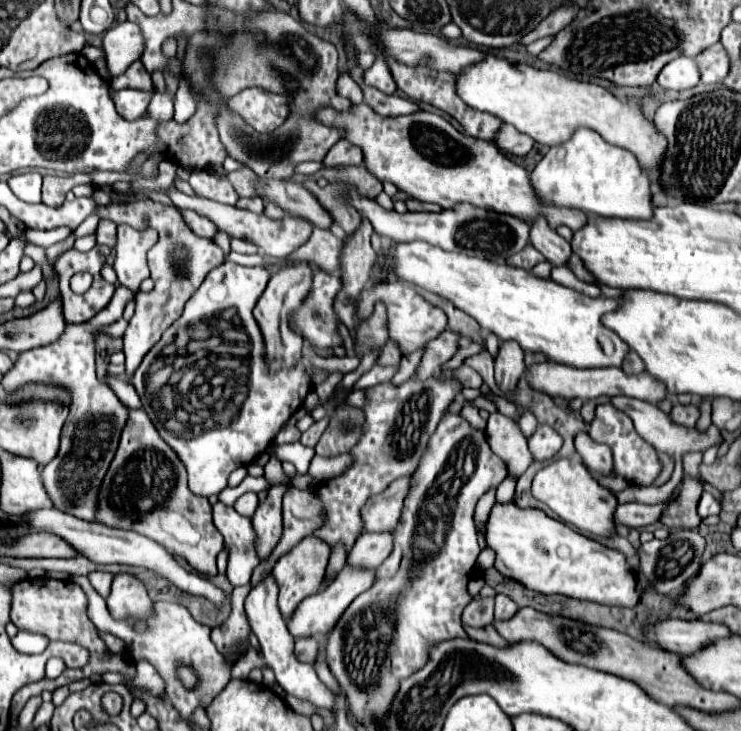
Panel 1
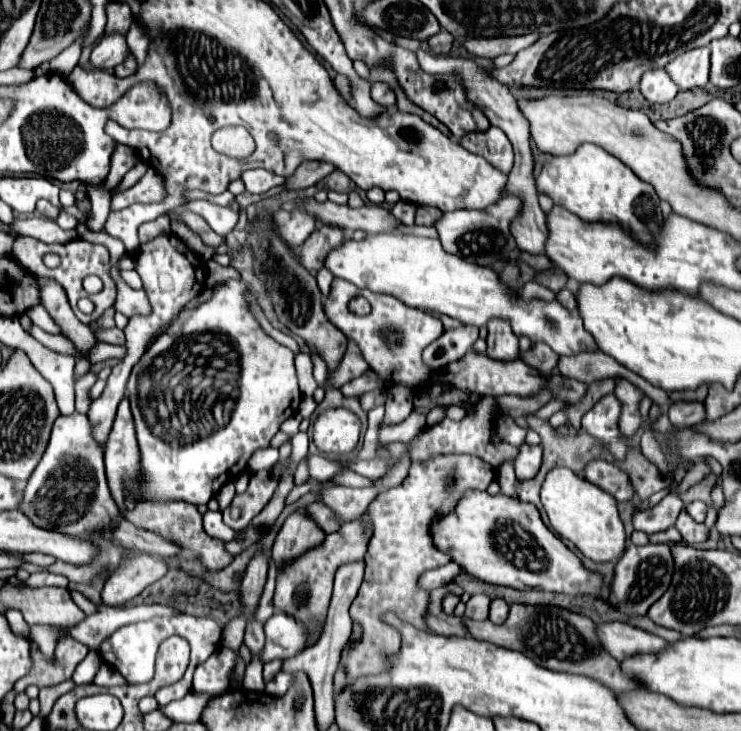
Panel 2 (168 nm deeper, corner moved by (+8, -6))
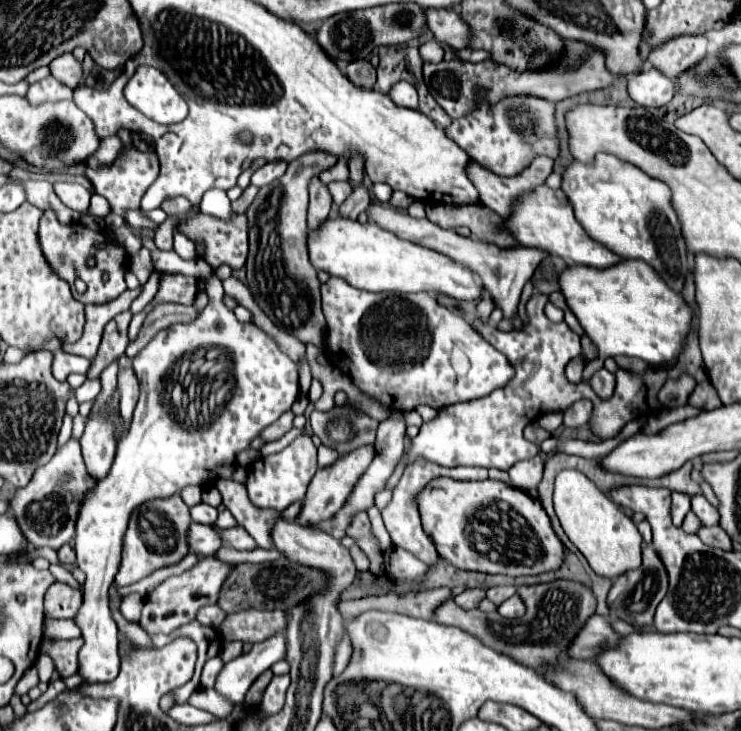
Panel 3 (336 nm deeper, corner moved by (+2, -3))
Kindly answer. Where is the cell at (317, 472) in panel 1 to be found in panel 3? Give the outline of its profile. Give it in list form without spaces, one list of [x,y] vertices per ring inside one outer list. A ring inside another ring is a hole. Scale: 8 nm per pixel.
[[[419,460],[411,466],[407,466],[407,470],[403,472],[399,484],[393,488],[393,498],[391,502],[381,510],[383,522],[391,534],[391,542],[407,552],[411,552],[415,558],[423,560],[425,564],[437,564],[439,562],[439,554],[433,546],[433,542],[429,540],[429,536],[425,534],[423,526],[421,526],[421,516],[419,516],[419,508],[417,508],[417,494],[433,480],[433,478],[453,478],[453,480],[487,480],[487,470],[485,468],[477,468],[477,466],[455,466],[455,468],[445,468],[427,460]]]

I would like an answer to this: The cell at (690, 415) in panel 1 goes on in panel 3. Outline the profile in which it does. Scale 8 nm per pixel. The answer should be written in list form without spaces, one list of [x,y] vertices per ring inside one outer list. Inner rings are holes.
[[[705,380],[705,382],[697,384],[695,390],[691,392],[689,404],[695,408],[701,408],[701,410],[715,410],[721,406],[721,400],[719,400],[713,384],[709,380]]]

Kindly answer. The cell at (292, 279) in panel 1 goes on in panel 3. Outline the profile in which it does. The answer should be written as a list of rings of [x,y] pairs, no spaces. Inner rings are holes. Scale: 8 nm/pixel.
[[[357,186],[353,190],[353,194],[339,206],[339,214],[341,218],[349,218],[349,220],[357,220],[357,216],[371,204],[371,196],[363,186]]]

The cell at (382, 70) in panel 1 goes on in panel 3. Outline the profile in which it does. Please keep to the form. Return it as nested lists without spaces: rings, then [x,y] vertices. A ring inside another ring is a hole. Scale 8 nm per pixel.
[[[397,82],[389,90],[389,98],[403,108],[417,108],[417,90],[409,82]]]

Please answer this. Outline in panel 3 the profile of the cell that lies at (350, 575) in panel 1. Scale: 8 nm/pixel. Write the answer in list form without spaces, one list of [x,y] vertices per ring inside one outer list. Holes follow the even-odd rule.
[[[275,632],[275,636],[253,644],[251,652],[243,658],[227,662],[215,682],[215,690],[235,704],[243,704],[249,686],[255,678],[271,668],[275,662],[283,660],[287,652],[285,632]]]

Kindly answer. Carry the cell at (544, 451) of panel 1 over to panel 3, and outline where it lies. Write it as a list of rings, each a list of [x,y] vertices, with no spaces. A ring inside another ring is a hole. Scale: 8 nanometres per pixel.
[[[541,456],[521,460],[521,462],[513,464],[511,470],[509,470],[509,476],[511,476],[511,486],[515,486],[515,488],[521,488],[521,490],[535,488],[539,484],[541,476],[543,476]]]

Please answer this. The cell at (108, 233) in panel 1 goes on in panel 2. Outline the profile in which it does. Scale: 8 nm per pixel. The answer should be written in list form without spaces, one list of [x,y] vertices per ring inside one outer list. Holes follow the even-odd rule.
[[[153,167],[147,169],[147,173],[129,189],[113,195],[111,199],[111,211],[115,209],[125,209],[133,203],[159,203],[165,195],[165,187],[163,187],[163,179],[161,175],[157,175],[157,171],[153,171]]]

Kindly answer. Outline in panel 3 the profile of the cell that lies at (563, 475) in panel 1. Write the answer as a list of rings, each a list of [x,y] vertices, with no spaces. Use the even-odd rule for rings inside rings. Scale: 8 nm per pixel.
[[[561,470],[555,478],[553,492],[555,514],[567,534],[567,538],[579,548],[579,552],[587,558],[589,566],[607,578],[617,578],[627,570],[639,568],[641,564],[641,534],[633,520],[617,506],[611,498],[607,498],[587,476],[579,470]]]

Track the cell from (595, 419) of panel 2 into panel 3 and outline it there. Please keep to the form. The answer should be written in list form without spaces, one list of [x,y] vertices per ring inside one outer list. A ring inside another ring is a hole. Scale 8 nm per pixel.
[[[601,368],[599,372],[593,374],[593,378],[591,378],[589,384],[591,384],[591,388],[595,390],[595,394],[599,398],[609,400],[613,396],[613,392],[615,392],[615,374],[611,374],[609,370]]]

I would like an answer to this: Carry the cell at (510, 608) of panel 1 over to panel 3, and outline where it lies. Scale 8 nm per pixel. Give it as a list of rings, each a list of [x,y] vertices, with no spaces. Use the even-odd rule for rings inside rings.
[[[515,594],[515,596],[507,598],[507,600],[499,606],[499,610],[497,610],[497,612],[499,612],[501,616],[505,616],[505,618],[517,618],[517,616],[523,616],[525,606],[523,606],[521,598]]]

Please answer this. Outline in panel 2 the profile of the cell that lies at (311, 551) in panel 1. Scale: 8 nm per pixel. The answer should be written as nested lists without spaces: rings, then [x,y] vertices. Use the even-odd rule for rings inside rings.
[[[301,507],[293,511],[279,529],[271,553],[275,563],[281,565],[305,553],[307,549],[319,545],[323,539],[325,531],[313,519],[309,519],[309,513],[305,511],[305,507]]]

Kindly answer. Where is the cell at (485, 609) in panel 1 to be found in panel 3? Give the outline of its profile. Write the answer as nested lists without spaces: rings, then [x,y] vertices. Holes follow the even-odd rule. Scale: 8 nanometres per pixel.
[[[495,586],[495,588],[487,590],[487,600],[491,600],[495,606],[499,606],[507,598],[511,598],[515,592],[517,592],[515,586]]]

